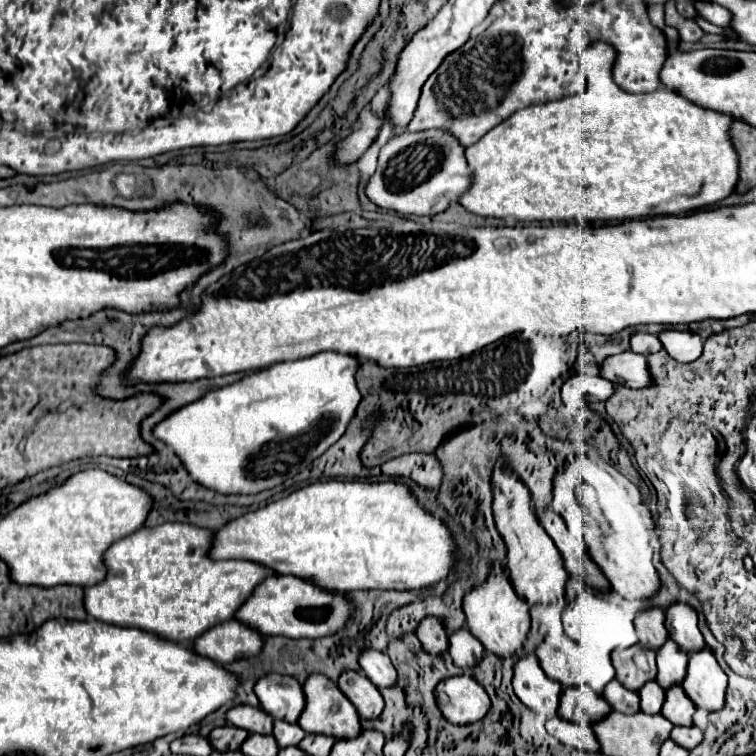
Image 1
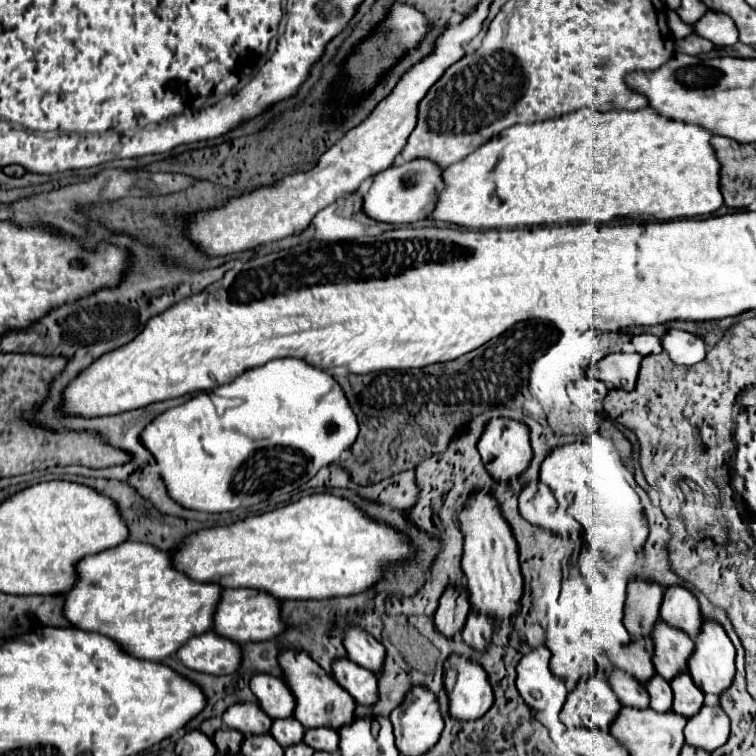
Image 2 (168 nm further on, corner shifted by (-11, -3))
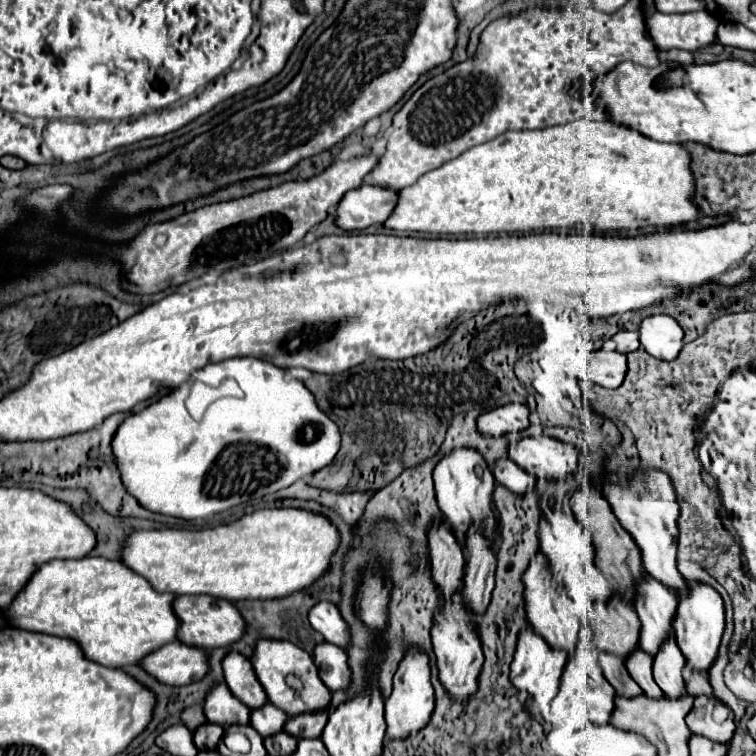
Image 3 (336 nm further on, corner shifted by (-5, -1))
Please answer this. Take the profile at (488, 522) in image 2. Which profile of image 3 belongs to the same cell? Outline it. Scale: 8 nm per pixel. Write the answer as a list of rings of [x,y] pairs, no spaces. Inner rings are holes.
[[[453,448],[449,456],[443,456],[433,468],[433,482],[441,514],[453,526],[453,532],[459,542],[465,542],[465,530],[471,524],[481,524],[485,534],[489,534],[491,538],[493,532],[499,532],[497,520],[493,516],[493,498],[491,498],[495,480],[487,462],[475,448]]]

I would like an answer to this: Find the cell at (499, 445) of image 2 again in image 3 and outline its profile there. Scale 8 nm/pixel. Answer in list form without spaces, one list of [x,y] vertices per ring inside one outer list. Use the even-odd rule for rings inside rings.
[[[509,402],[505,406],[485,412],[477,420],[479,432],[489,436],[501,436],[507,432],[519,432],[529,426],[529,408],[525,404]]]

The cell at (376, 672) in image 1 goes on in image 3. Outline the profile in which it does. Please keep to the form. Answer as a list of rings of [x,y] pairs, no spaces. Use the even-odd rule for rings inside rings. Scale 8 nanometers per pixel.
[[[319,602],[309,610],[309,622],[311,626],[323,634],[325,642],[337,644],[341,648],[347,646],[349,642],[349,632],[347,632],[347,624],[341,618],[339,610],[335,604],[331,602]]]

